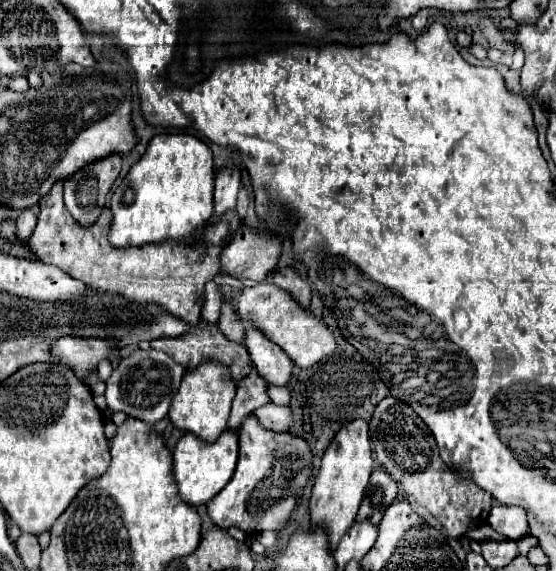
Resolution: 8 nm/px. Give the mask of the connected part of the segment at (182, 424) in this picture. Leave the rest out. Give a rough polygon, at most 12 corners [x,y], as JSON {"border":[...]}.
{"border":[[202,362],[184,374],[168,418],[214,442],[236,386],[228,368]]}

